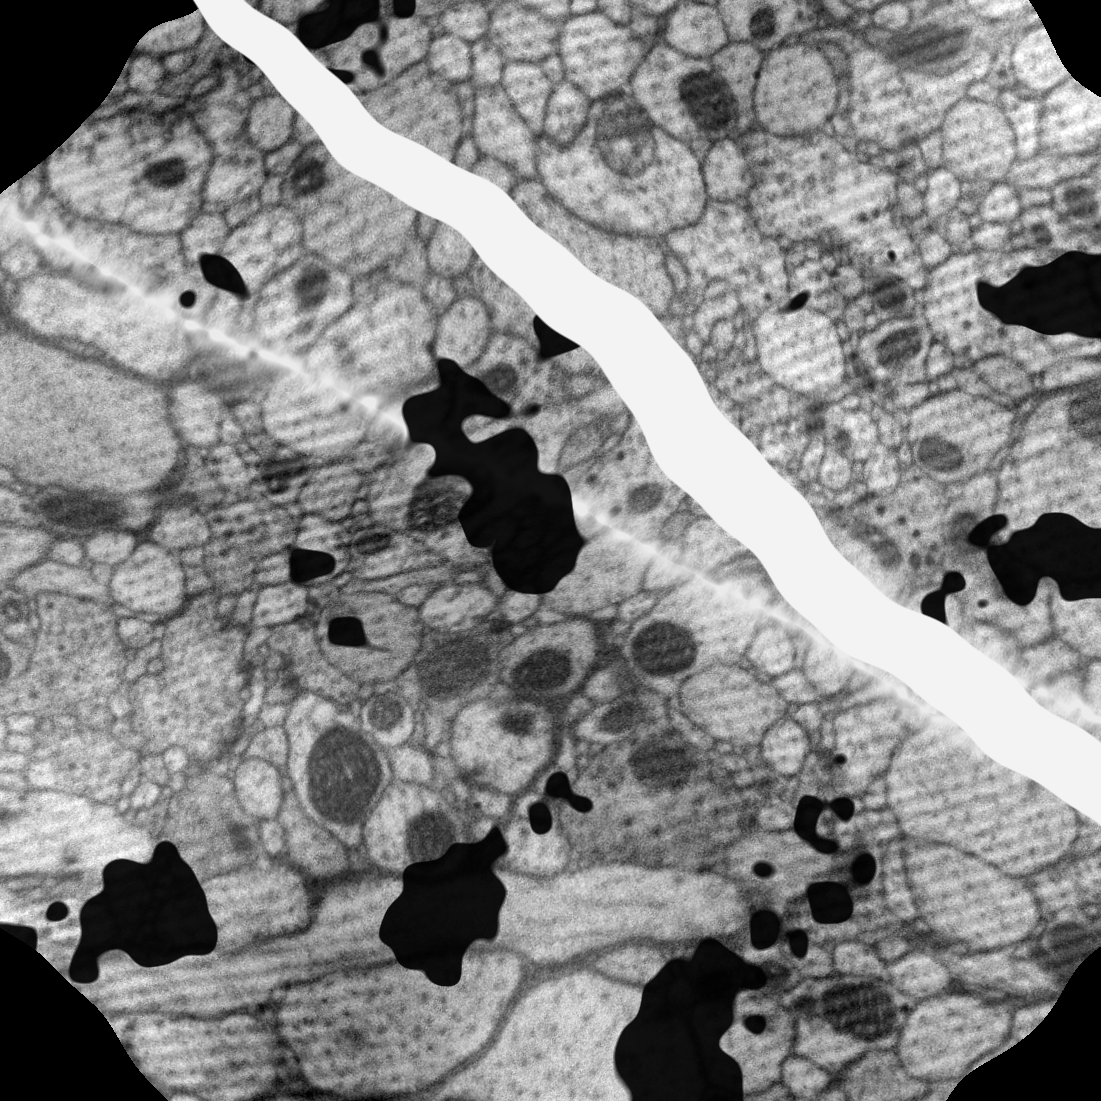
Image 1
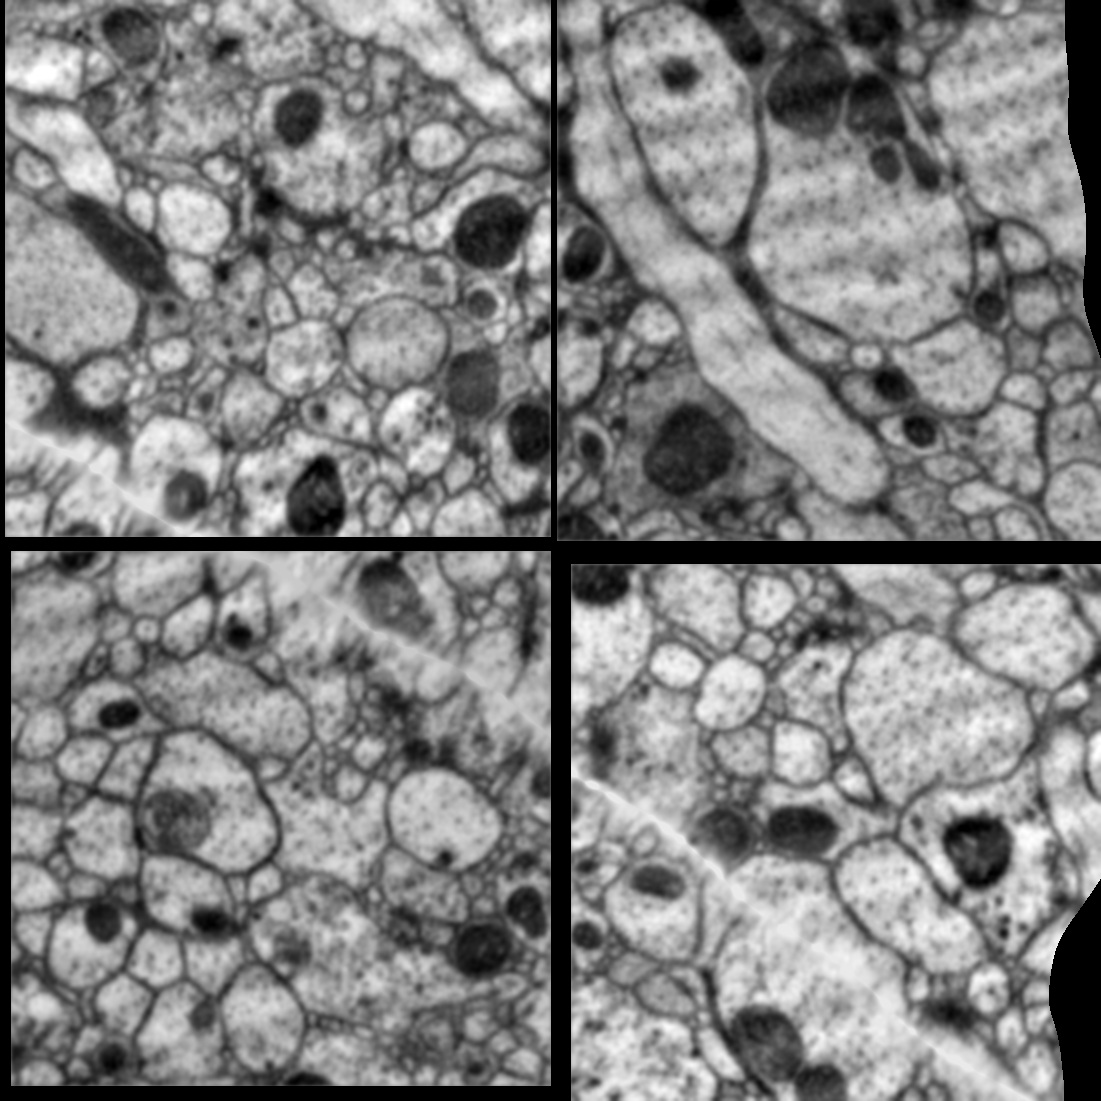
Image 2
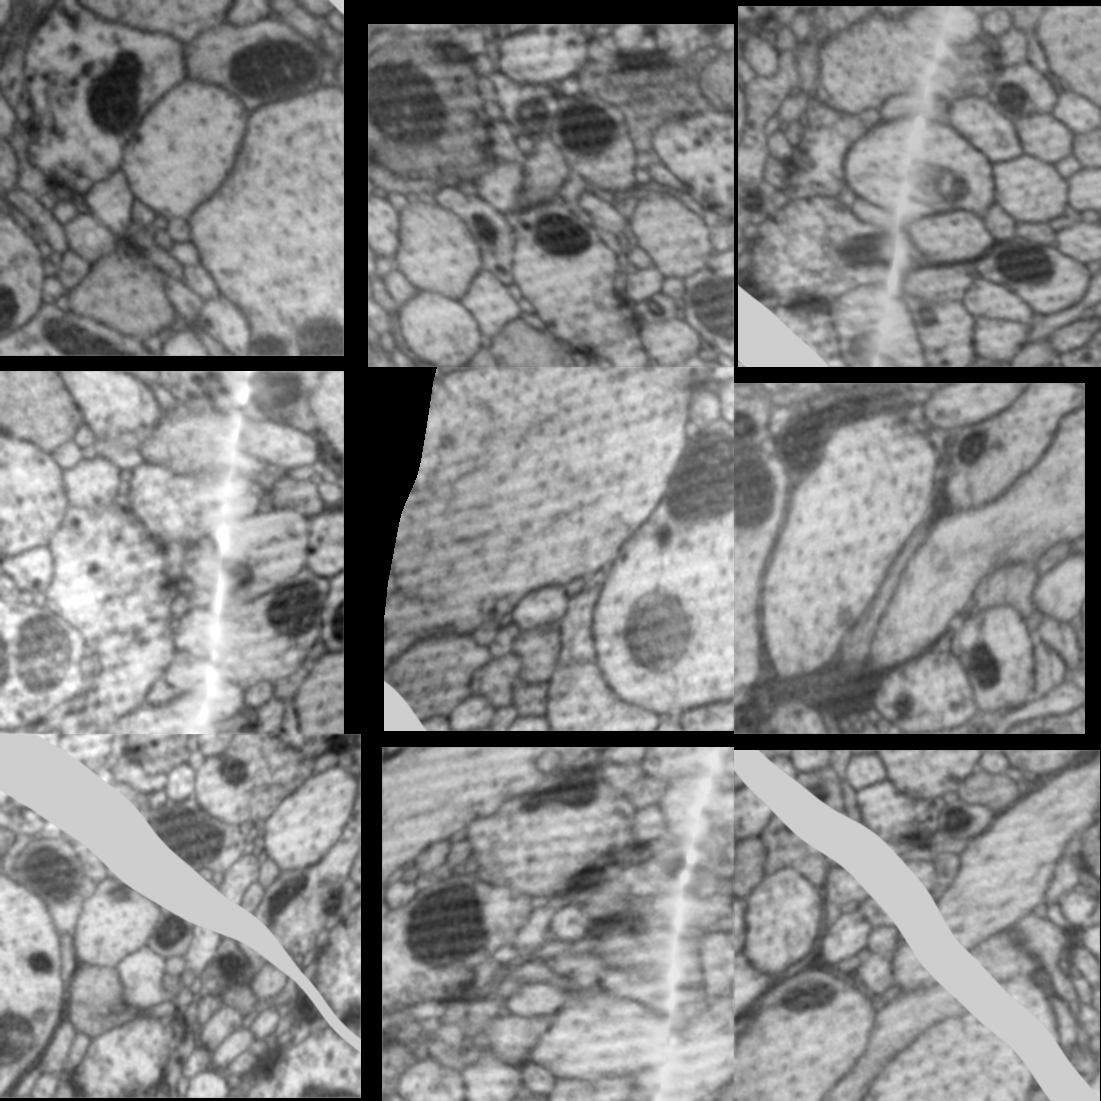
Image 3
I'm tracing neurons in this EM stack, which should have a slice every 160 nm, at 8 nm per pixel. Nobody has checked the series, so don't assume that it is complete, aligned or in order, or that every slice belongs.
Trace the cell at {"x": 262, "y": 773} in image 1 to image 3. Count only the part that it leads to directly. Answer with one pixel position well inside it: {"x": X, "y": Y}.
{"x": 1067, "y": 588}

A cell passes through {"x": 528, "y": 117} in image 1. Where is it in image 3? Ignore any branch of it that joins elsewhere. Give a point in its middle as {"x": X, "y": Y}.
{"x": 1045, "y": 138}

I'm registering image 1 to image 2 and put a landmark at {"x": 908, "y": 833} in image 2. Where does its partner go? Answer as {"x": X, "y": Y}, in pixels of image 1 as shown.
{"x": 1097, "y": 671}

